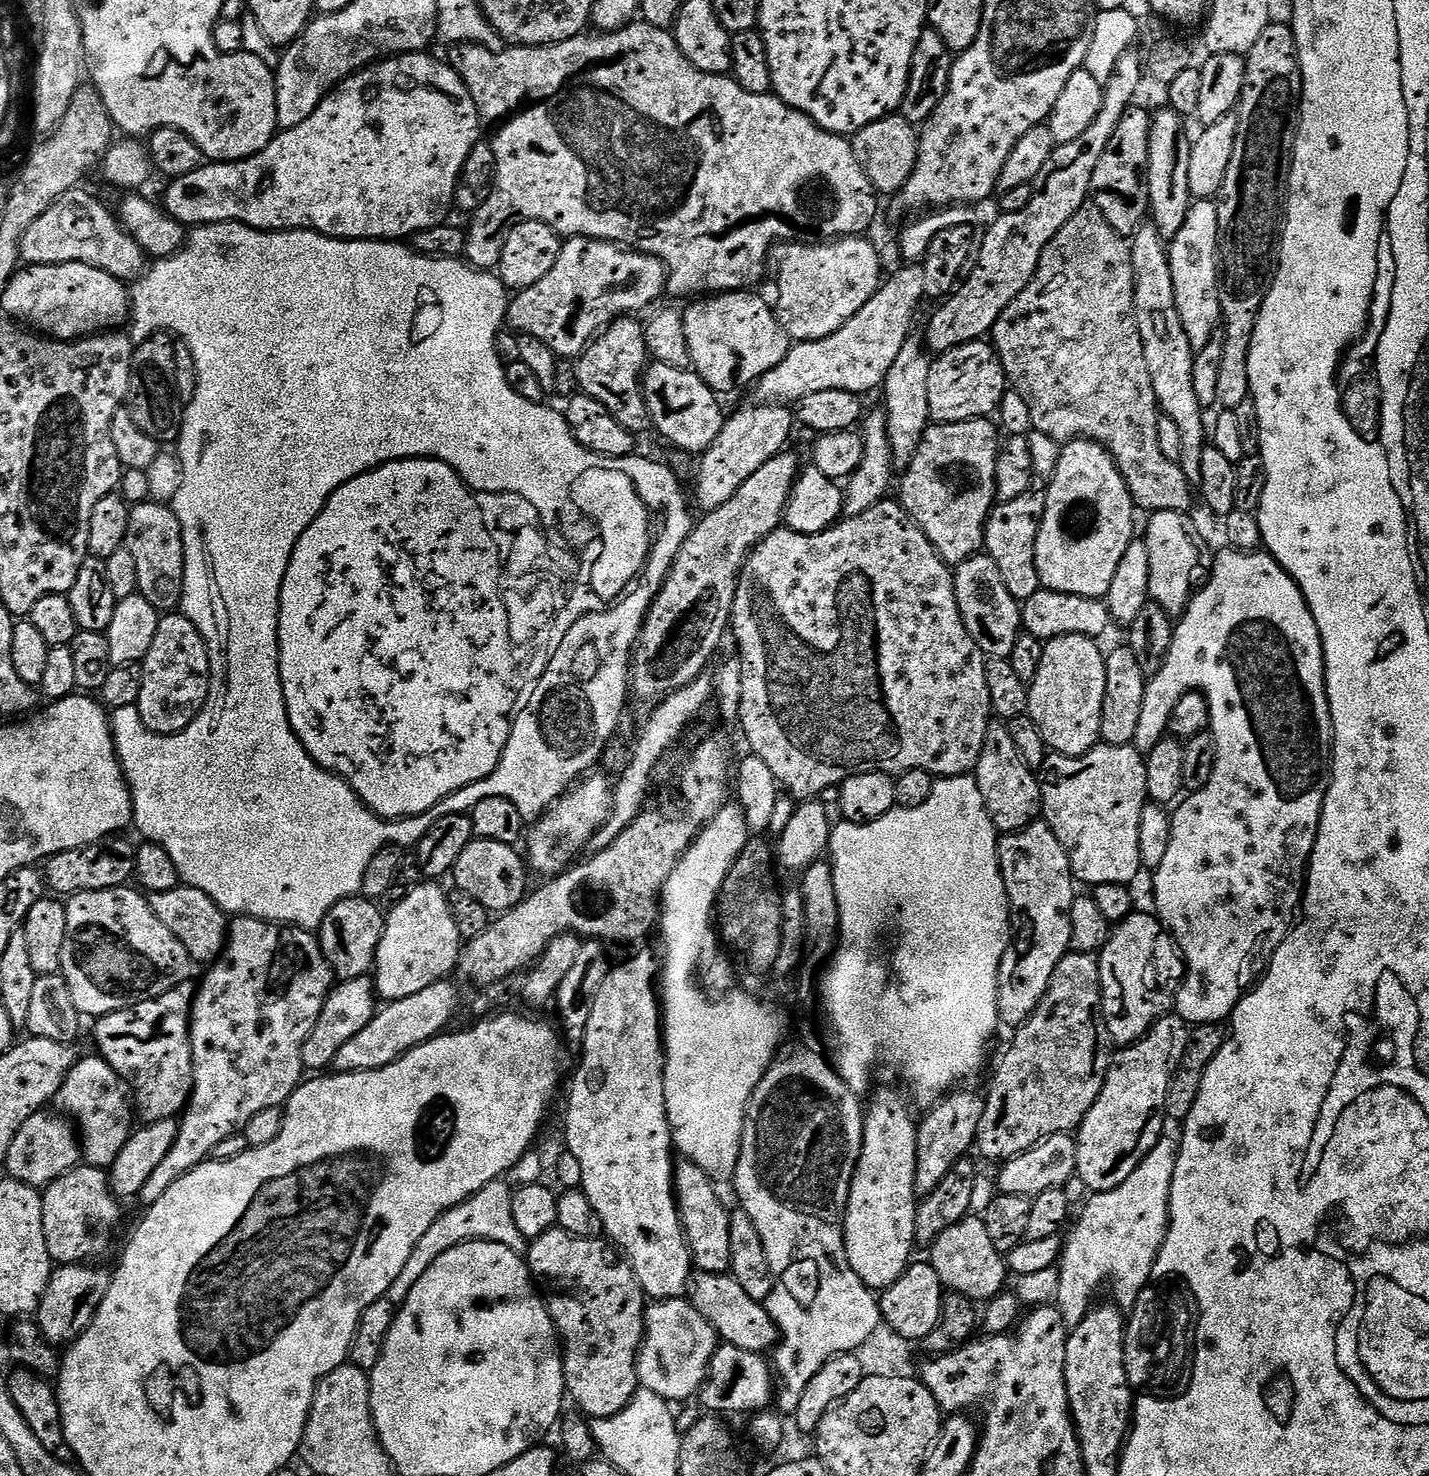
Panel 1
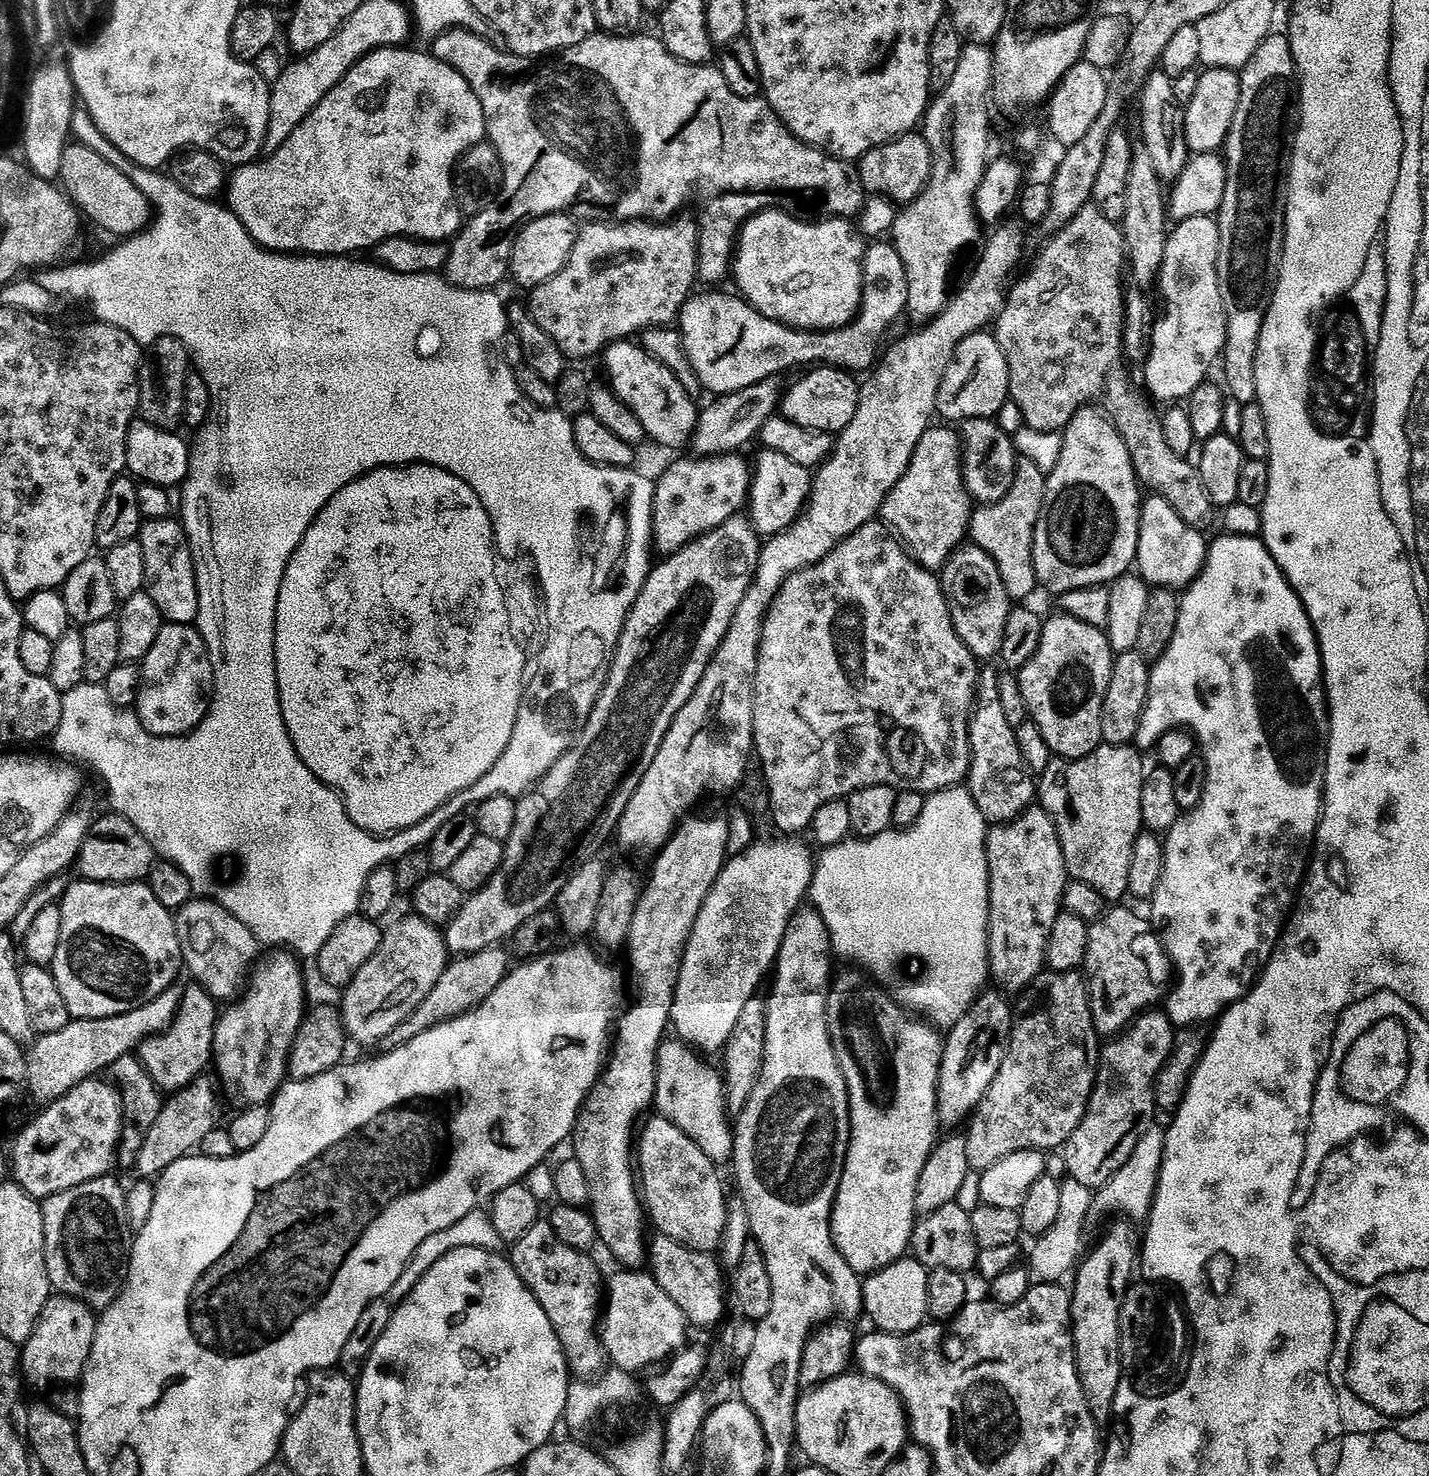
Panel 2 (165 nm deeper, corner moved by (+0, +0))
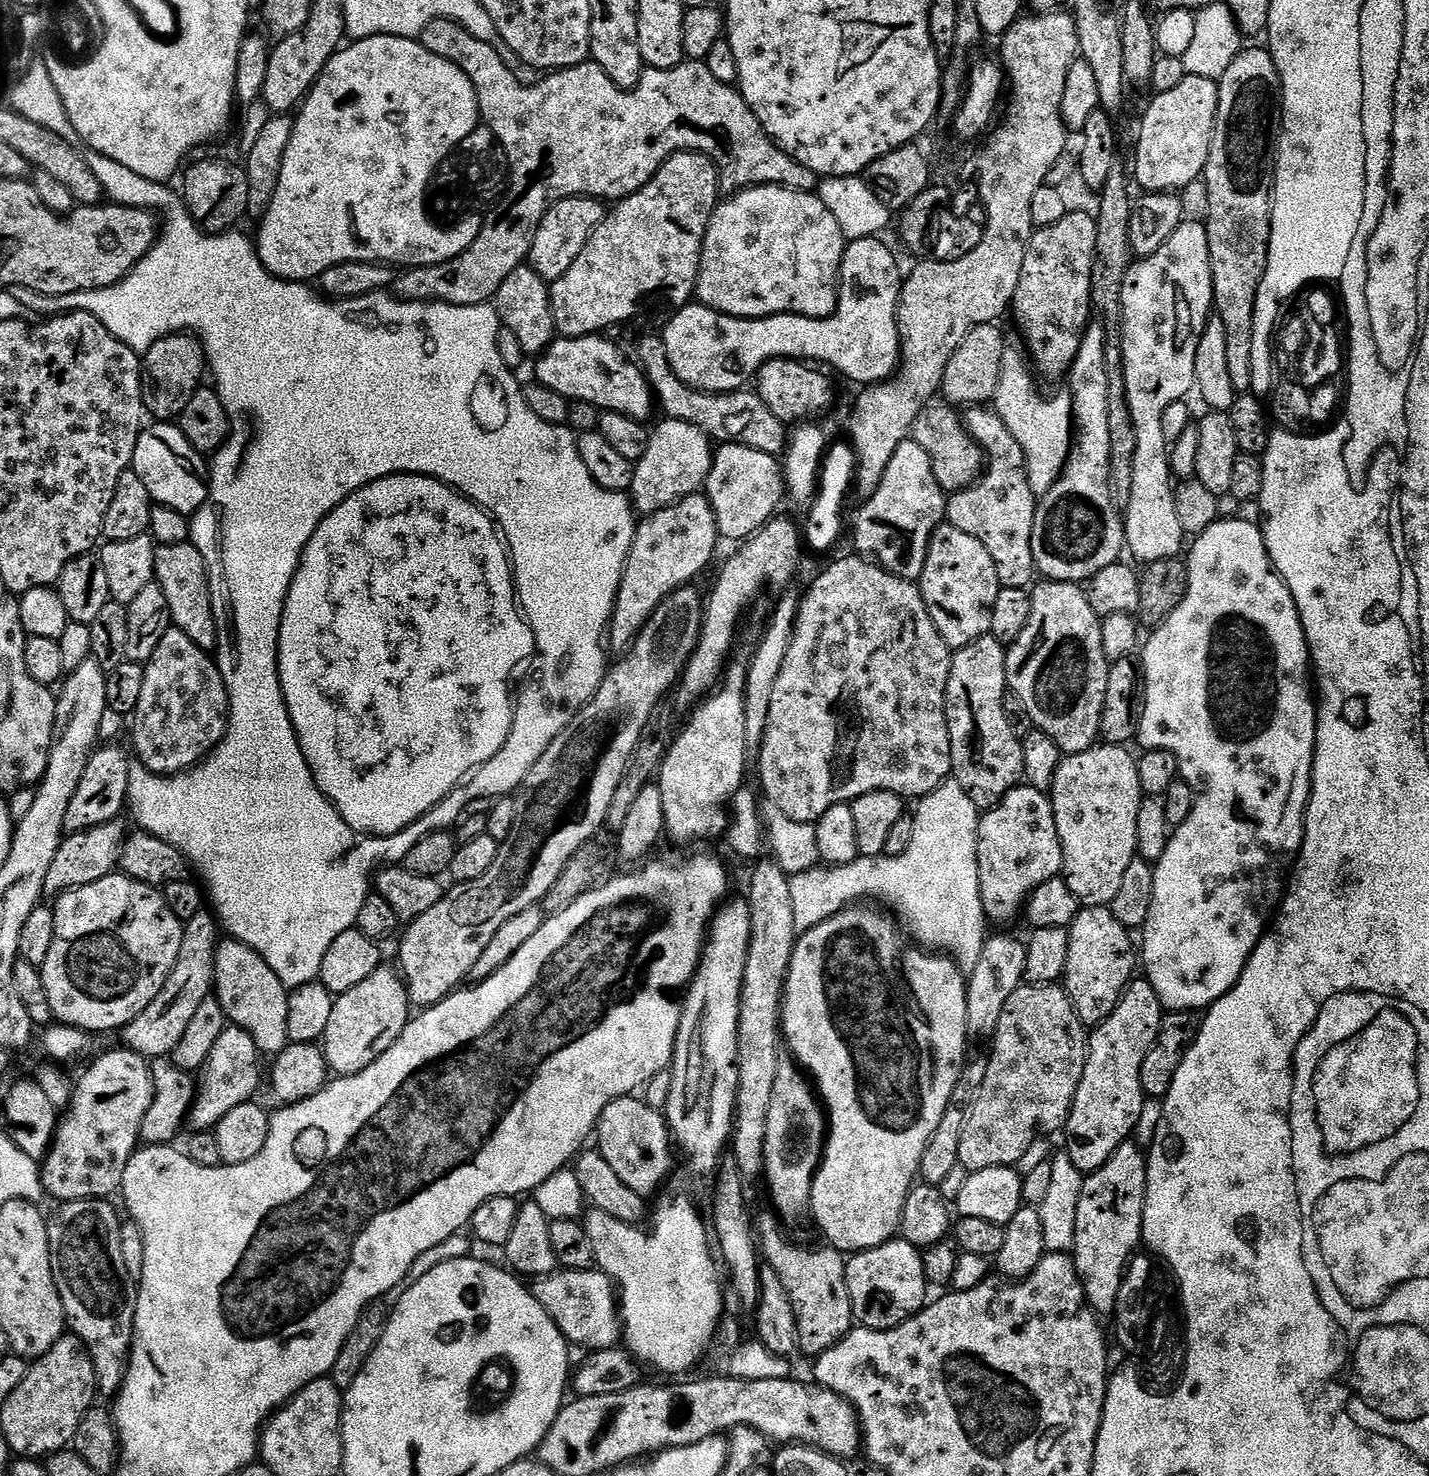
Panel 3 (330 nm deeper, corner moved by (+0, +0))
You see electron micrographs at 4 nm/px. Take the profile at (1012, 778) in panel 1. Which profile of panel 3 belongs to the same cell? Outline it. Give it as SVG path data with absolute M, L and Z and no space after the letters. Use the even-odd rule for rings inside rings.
M989 634L953 651L944 695L950 734L951 779L958 781L980 810L996 807L1011 788L1021 783L1024 774L1022 740L1014 734L1004 709L1007 691L1005 645Z

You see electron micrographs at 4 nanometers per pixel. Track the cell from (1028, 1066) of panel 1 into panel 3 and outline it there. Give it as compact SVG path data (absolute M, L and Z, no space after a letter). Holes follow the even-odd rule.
M1021 983L1014 994L1006 1001L1006 1006L1002 1006L1002 1018L998 1018L996 1023L996 1033L990 1037L992 1053L988 1056L988 1065L984 1068L984 1077L980 1080L980 1096L972 1100L972 1105L967 1105L964 1114L964 1125L962 1126L962 1142L958 1146L959 1167L965 1173L986 1170L987 1168L1007 1168L1019 1165L1019 1160L1032 1148L1032 1143L1039 1138L1040 1132L1056 1132L1065 1127L1068 1123L1068 1111L1072 1109L1072 1099L1076 1093L1076 1087L1080 1081L1080 1069L1084 1067L1084 1052L1082 1051L1082 1041L1086 1036L1085 1025L1081 1024L1078 1014L1072 1005L1072 999L1068 997L1067 991L1056 984L1030 984Z

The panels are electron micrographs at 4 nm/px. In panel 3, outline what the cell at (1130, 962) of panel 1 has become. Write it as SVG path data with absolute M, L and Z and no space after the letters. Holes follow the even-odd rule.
M1081 907L1068 929L1068 953L1063 987L1072 999L1074 1010L1081 1024L1095 1026L1106 1019L1116 1008L1120 994L1133 979L1132 967L1138 960L1132 957L1132 940L1129 929L1114 918L1111 907Z

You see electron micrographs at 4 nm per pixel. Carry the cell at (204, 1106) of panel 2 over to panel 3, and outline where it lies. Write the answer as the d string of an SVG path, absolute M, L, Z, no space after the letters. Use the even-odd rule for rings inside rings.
M225 1026L222 1034L218 1038L218 1042L214 1042L214 1050L210 1050L210 1058L204 1063L204 1067L198 1076L198 1091L196 1098L192 1102L192 1111L189 1112L187 1123L193 1124L195 1131L207 1132L215 1129L218 1122L222 1120L230 1112L234 1110L234 1106L242 1106L249 1103L253 1099L252 1096L256 1092L256 1087L262 1084L262 1076L260 1080L260 1060L262 1061L262 1053L254 1046L254 1038L250 1038L250 1034L246 1034L246 1030L235 1026Z

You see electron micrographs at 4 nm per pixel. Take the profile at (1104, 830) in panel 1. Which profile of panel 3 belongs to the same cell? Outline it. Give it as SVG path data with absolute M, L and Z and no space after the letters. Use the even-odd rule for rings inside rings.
M1100 742L1085 752L1065 755L1050 789L1062 846L1062 875L1081 905L1089 908L1111 905L1122 886L1126 866L1138 856L1136 839L1142 793L1138 760L1128 750L1118 744Z

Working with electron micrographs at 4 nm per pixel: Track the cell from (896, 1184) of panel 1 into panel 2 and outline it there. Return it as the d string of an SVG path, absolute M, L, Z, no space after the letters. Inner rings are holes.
M864 984L845 1000L833 999L830 1004L832 1045L848 1080L848 1101L852 1111L852 1141L836 1205L832 1208L832 1237L842 1258L846 1258L857 1274L877 1272L909 1255L918 1219L914 1206L918 1178L922 1178L922 1166L926 1166L938 1143L936 1131L942 1128L936 1095L945 1037L939 1036L926 1021L919 1020L916 1017L919 1015L909 1011L891 992L872 984Z

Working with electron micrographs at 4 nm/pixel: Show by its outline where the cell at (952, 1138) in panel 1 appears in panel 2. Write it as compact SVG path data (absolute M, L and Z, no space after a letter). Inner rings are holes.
M981 991L975 1002L958 1023L951 1025L944 1041L944 1057L940 1067L940 1082L936 1105L945 1125L967 1121L979 1109L990 1082L998 1074L1008 1050L1008 1038L1012 1034L1014 1008L1008 1005L1009 997L1003 991Z

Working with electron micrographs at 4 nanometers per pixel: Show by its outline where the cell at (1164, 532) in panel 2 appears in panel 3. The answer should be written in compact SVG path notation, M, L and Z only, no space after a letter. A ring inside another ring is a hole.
M1182 222L1161 248L1137 259L1125 274L1121 290L1123 323L1119 333L1125 398L1132 415L1136 445L1133 490L1122 519L1127 551L1132 551L1133 561L1141 560L1144 566L1179 557L1185 547L1186 533L1176 509L1163 414L1172 403L1183 401L1187 392L1193 391L1195 350L1213 308L1208 230L1203 223Z

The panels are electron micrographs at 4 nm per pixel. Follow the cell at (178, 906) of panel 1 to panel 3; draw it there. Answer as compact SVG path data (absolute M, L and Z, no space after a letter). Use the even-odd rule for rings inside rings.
M231 938L221 939L217 943L214 999L235 1027L246 1030L246 1034L254 1038L254 1046L265 1057L276 1057L290 1043L287 1036L289 993L278 974L270 970L268 963L253 948Z

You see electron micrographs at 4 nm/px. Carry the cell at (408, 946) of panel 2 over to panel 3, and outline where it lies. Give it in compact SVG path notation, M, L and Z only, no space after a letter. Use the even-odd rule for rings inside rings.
M381 966L366 982L358 982L354 990L339 993L333 999L330 1022L322 1037L324 1057L329 1073L337 1077L353 1076L364 1072L402 1034L410 1019L408 990L395 967Z

